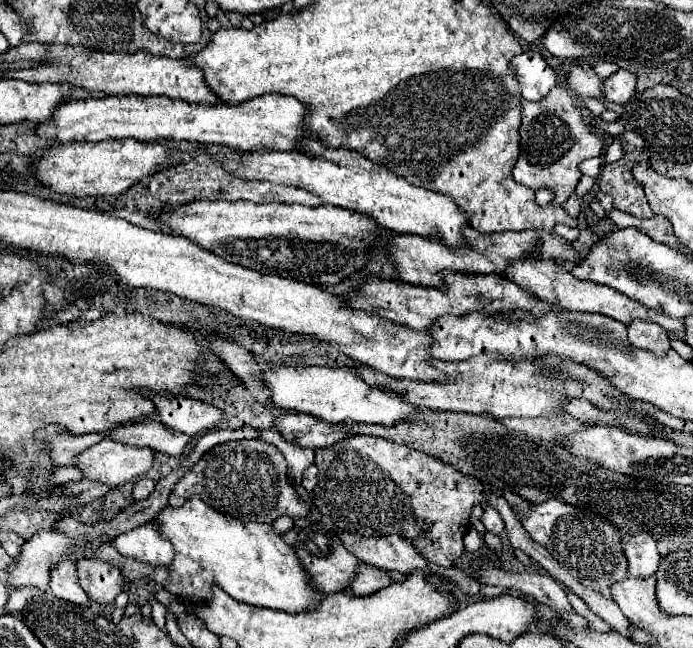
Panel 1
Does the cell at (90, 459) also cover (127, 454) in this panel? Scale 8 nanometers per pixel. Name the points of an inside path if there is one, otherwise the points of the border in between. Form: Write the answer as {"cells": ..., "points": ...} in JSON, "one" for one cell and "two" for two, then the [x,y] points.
{"cells":"one","points":[[108,461]]}

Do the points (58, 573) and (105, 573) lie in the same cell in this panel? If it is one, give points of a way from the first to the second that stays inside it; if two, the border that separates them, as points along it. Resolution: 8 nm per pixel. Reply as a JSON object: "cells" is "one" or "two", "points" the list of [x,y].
{"cells":"two","points":[[76,562],[80,585],[82,586],[82,589],[84,589],[84,591],[86,591],[86,593],[90,596],[90,599],[94,602],[94,605]]}

